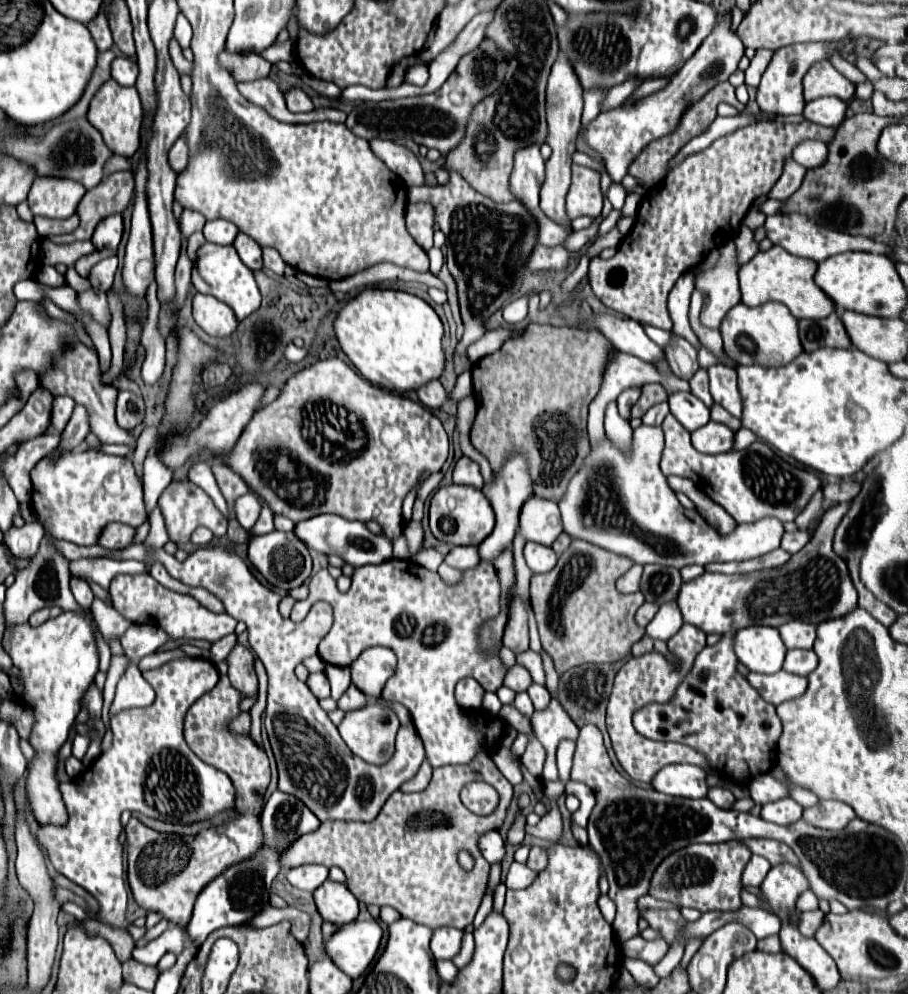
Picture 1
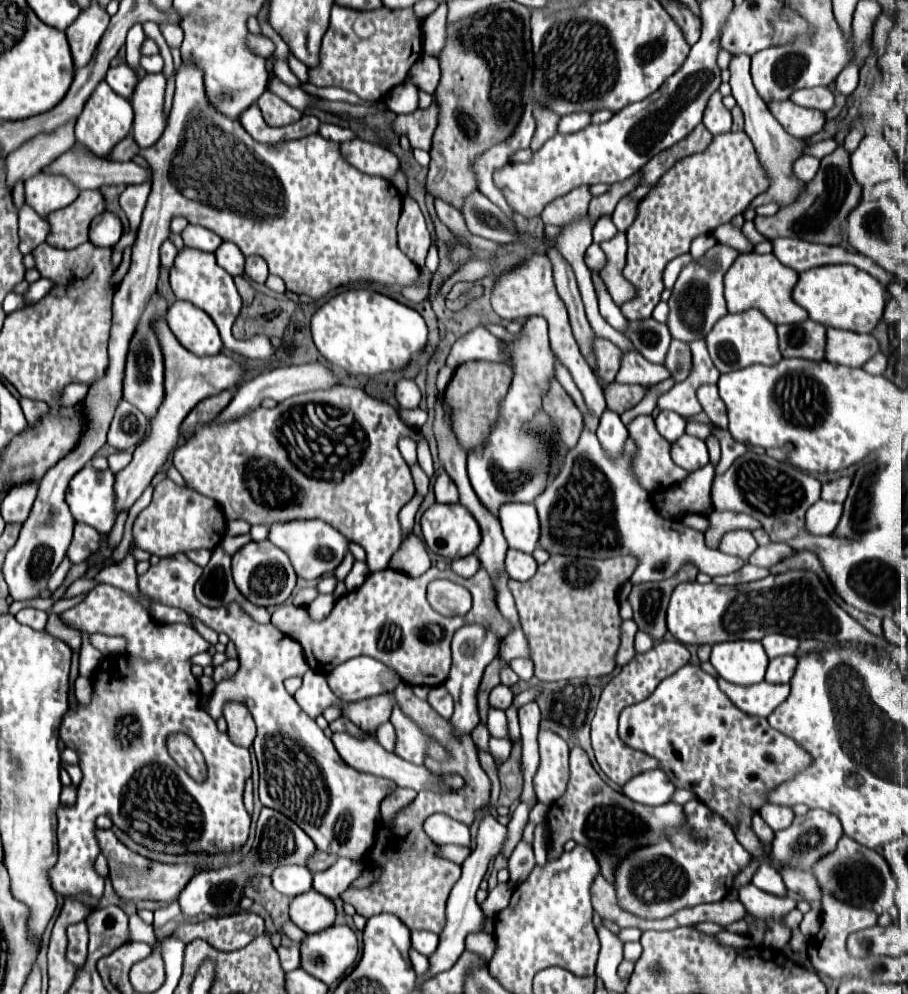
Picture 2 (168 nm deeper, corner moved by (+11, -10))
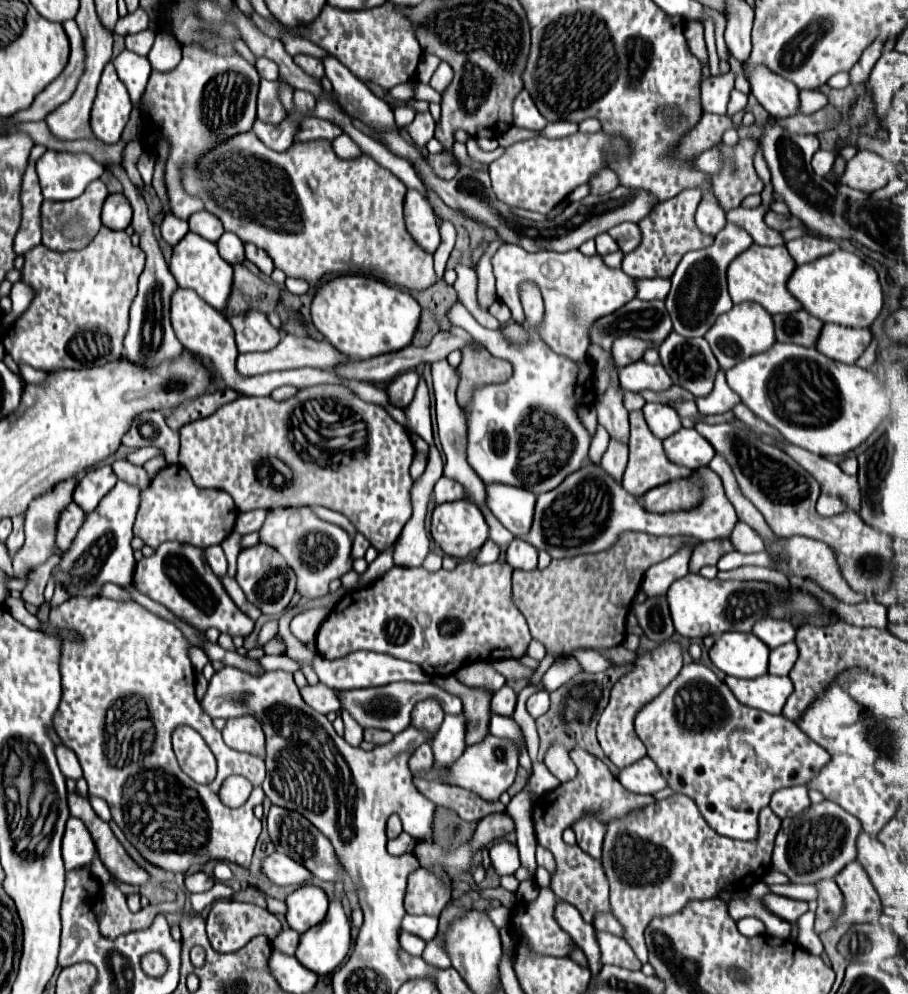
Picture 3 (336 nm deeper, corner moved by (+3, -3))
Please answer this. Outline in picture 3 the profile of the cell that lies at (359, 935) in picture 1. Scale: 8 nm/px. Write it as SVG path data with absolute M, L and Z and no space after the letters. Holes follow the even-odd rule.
M332 902L326 920L300 936L296 958L318 976L332 974L352 948L350 928L352 924L342 906Z

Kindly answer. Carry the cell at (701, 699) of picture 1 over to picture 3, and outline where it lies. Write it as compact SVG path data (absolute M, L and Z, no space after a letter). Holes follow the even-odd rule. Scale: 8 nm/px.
M700 662L684 664L680 674L662 690L662 694L640 708L634 728L644 742L648 756L668 780L668 786L696 800L702 816L718 834L738 840L758 838L758 814L768 806L770 796L776 790L806 784L828 762L828 752L812 742L796 722L786 720L782 714L772 716L744 706L716 674Z

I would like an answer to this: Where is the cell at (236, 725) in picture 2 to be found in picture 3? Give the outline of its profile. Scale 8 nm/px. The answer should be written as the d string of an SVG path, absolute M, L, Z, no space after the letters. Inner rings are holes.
M250 714L228 720L222 736L224 742L234 750L264 756L264 732L260 722L256 722L256 718L252 718Z

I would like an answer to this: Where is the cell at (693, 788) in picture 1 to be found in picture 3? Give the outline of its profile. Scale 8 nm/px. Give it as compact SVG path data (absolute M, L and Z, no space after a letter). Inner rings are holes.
M648 756L622 770L618 780L626 786L626 790L636 794L656 794L668 786L660 774L660 768Z

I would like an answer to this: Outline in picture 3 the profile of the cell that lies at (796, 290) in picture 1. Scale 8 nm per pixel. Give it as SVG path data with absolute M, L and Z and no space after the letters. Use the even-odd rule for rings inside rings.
M752 244L748 250L738 254L738 258L728 266L728 292L732 296L734 304L740 302L758 302L762 304L770 314L784 314L784 312L796 312L802 308L802 304L790 294L786 282L792 276L796 268L796 262L788 254L786 246L760 246Z

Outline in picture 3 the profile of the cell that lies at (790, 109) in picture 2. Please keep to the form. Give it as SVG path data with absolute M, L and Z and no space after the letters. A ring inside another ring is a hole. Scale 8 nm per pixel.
M760 66L750 72L750 86L752 94L768 110L770 116L782 120L800 114L798 88L790 86L786 78L780 78Z

